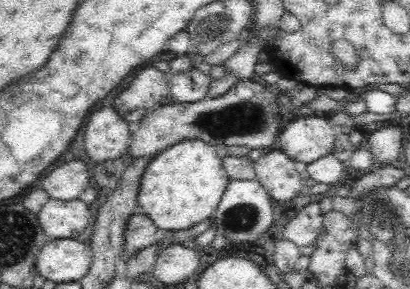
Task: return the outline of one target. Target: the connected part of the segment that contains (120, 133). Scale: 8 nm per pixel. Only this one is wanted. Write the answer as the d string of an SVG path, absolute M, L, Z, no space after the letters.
M116 107L96 108L86 126L84 145L92 161L119 159L127 150L133 129Z

